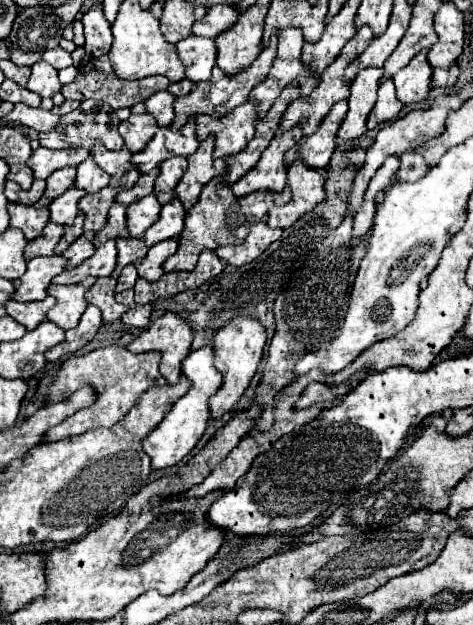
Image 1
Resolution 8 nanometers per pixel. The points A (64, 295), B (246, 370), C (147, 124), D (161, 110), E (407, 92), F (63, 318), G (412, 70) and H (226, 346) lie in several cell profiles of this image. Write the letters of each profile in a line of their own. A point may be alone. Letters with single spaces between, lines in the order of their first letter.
A F
B H
C
D
E G

